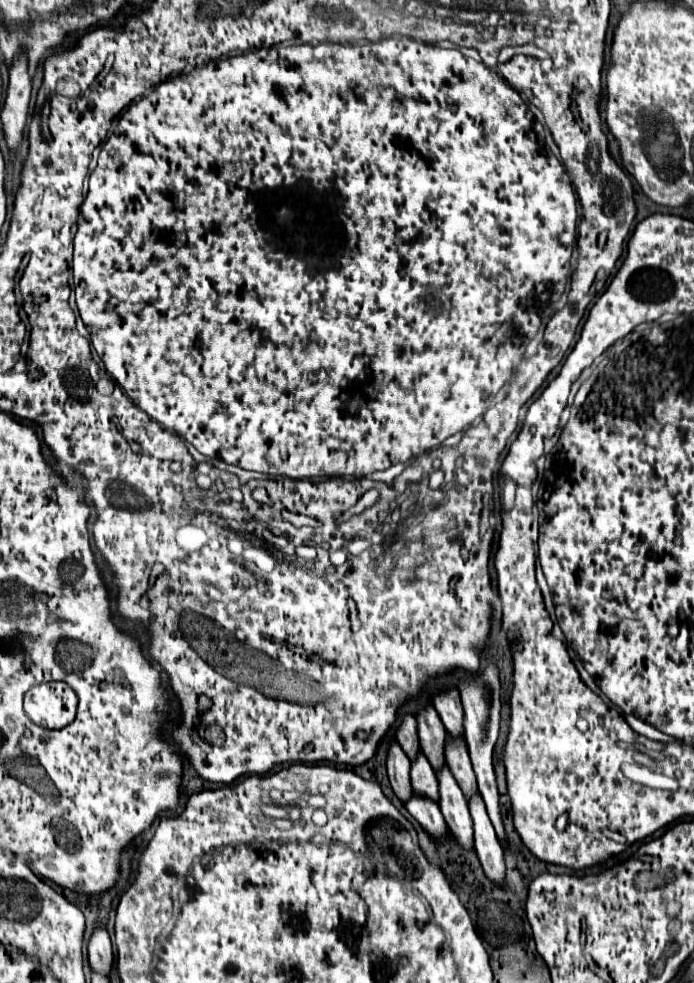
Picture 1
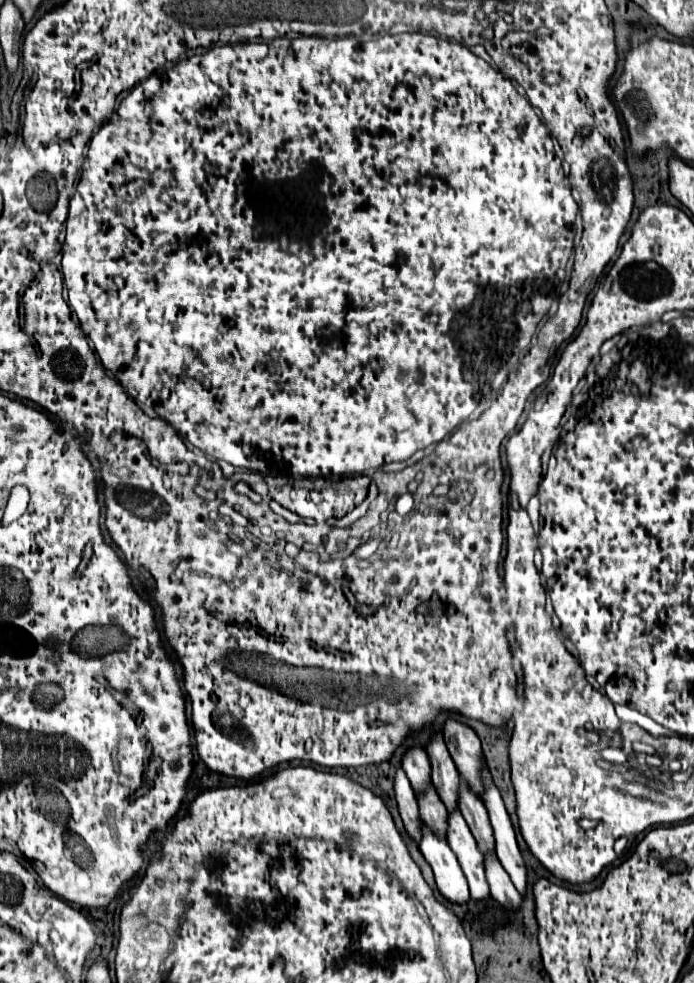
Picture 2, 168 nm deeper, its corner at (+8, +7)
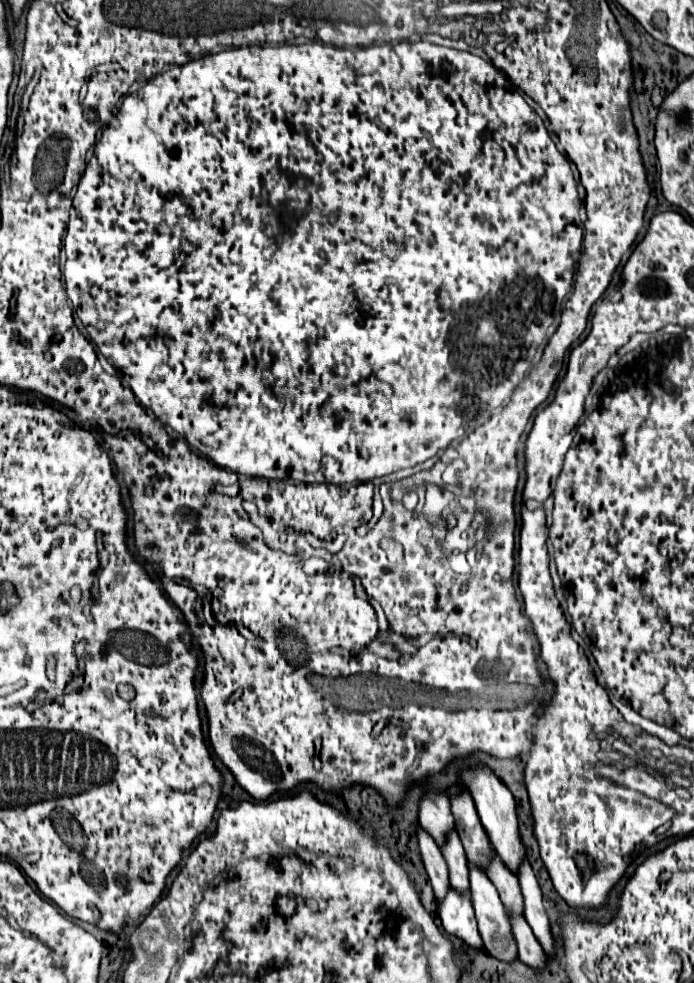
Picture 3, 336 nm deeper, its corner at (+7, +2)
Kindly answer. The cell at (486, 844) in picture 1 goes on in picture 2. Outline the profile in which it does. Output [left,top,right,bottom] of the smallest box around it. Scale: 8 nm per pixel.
[485,855,521,911]

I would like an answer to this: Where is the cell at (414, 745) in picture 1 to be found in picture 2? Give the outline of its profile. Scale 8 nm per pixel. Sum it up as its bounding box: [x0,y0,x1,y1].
[403,747,431,795]

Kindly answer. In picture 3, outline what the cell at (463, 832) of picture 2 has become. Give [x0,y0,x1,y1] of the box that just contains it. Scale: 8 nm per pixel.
[468,862,518,962]

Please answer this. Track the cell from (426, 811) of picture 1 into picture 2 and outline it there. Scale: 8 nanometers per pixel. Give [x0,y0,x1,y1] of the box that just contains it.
[419,825,469,905]

